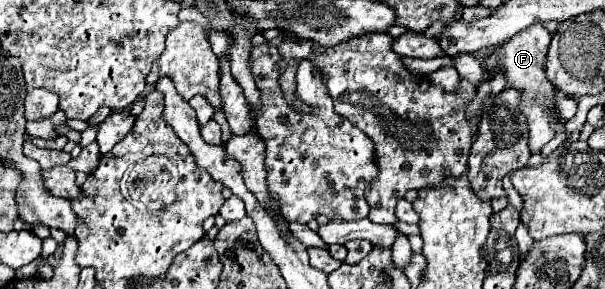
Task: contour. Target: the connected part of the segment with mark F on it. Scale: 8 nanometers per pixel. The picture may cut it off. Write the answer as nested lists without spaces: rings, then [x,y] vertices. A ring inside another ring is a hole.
[[[535,22],[535,26],[515,34],[515,38],[511,38],[511,42],[505,42],[503,46],[499,46],[493,54],[489,54],[485,58],[485,72],[487,72],[489,80],[493,80],[495,74],[503,74],[507,80],[505,88],[515,88],[521,92],[519,106],[527,118],[531,154],[539,154],[541,148],[549,140],[555,138],[557,126],[563,124],[563,120],[559,116],[557,100],[555,100],[555,88],[545,76],[545,60],[547,60],[549,42],[551,42],[551,34],[543,28],[541,22]]]

